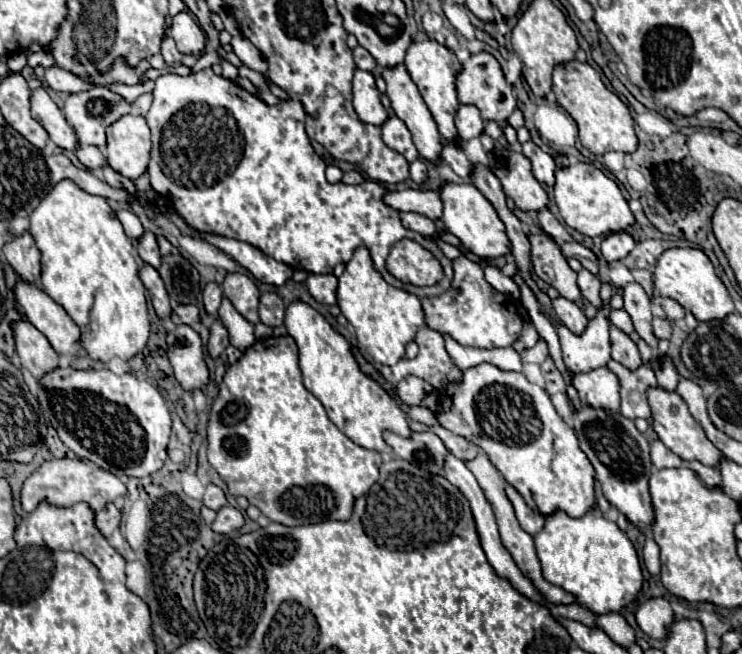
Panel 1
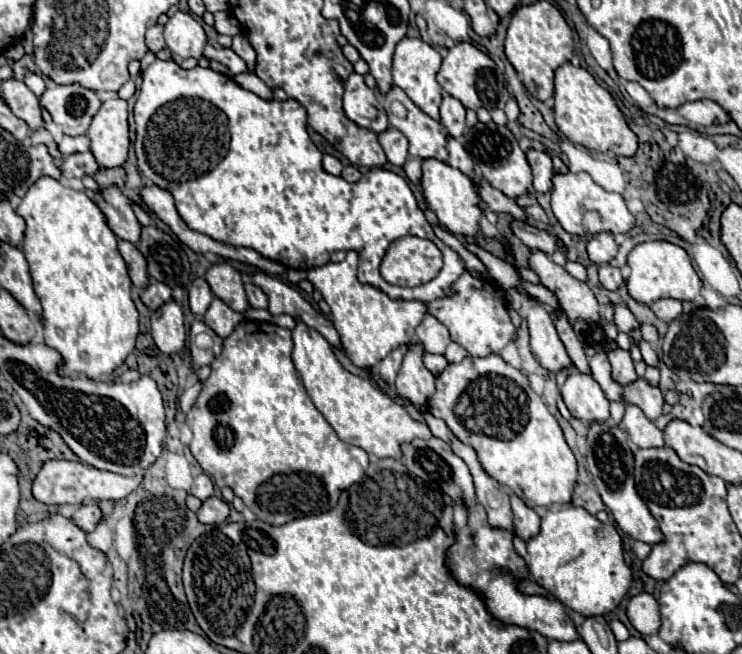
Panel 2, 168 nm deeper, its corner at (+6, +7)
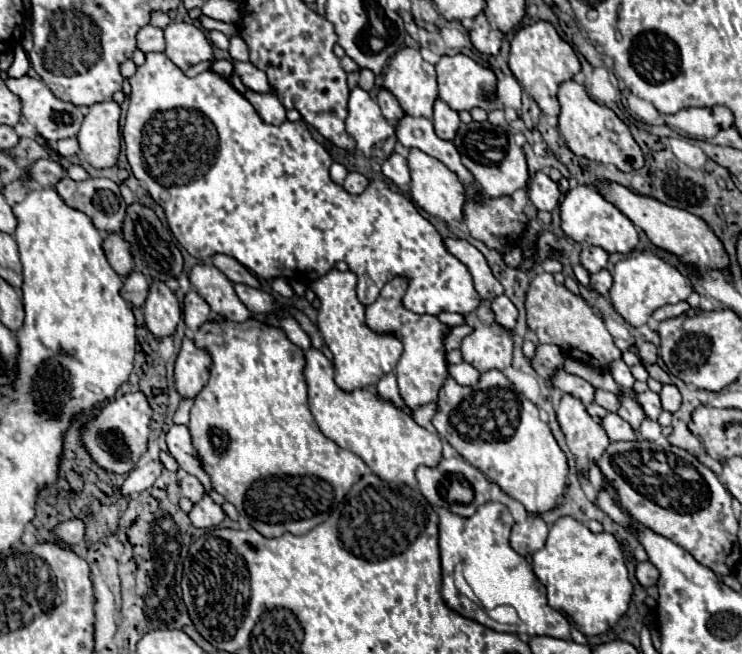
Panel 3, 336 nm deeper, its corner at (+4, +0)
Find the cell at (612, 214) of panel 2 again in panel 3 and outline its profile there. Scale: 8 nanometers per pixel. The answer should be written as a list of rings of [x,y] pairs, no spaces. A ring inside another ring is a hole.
[[[579,184],[575,188],[571,188],[563,202],[559,204],[561,210],[561,228],[563,232],[573,238],[579,244],[589,244],[589,246],[601,246],[603,250],[611,252],[631,252],[637,242],[637,228],[633,226],[633,222],[629,222],[629,218],[625,218],[625,214],[621,214],[621,210],[617,210],[617,206],[613,206],[597,188],[593,186],[585,186]]]

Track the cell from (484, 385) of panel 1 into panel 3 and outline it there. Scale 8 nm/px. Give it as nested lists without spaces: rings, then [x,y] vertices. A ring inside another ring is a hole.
[[[501,370],[483,372],[475,386],[461,386],[455,382],[453,376],[449,376],[439,390],[433,426],[469,464],[479,468],[491,482],[499,484],[503,492],[507,492],[511,498],[519,500],[527,508],[527,512],[543,514],[563,502],[569,474],[567,456],[553,438],[551,428],[539,418],[539,408],[515,390]]]

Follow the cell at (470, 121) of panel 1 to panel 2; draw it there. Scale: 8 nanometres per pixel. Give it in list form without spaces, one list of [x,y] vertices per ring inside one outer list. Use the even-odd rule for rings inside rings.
[[[443,95],[439,115],[441,115],[441,123],[445,125],[447,133],[455,139],[461,137],[465,129],[465,107],[457,99],[451,99],[451,95]]]

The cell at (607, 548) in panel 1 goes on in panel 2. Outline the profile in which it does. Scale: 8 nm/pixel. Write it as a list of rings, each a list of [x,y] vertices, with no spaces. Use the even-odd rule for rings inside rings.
[[[551,507],[541,519],[539,535],[527,543],[527,551],[535,583],[583,617],[611,613],[631,587],[631,569],[623,561],[619,533],[583,507]]]

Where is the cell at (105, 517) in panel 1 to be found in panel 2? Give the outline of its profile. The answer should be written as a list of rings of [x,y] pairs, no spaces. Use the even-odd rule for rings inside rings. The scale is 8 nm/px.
[[[87,503],[87,505],[81,505],[73,515],[71,515],[71,521],[83,529],[83,531],[93,531],[95,525],[101,521],[101,509],[97,507],[97,503]]]

